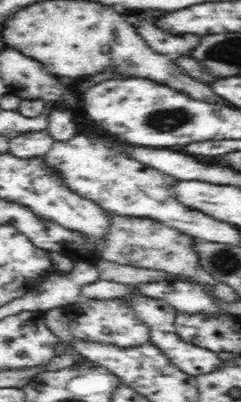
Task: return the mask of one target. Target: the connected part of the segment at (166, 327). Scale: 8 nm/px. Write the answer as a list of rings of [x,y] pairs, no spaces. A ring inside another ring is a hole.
[[[133,297],[133,299],[129,299],[129,305],[137,313],[137,318],[145,325],[149,325],[149,335],[151,335],[149,341],[153,341],[173,361],[173,365],[177,365],[187,375],[197,377],[197,375],[203,375],[203,373],[211,373],[215,367],[222,364],[215,352],[195,347],[195,344],[186,343],[183,339],[179,339],[174,327],[177,313],[166,301],[161,299],[157,301],[157,299],[149,299],[149,297]]]

